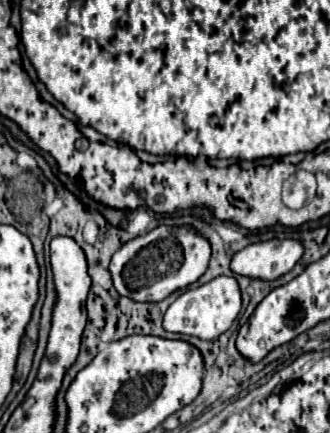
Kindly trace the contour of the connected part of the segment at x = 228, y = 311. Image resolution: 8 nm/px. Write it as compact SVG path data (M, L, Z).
M216 277L206 285L200 285L196 289L188 289L186 293L182 293L164 313L162 325L170 333L192 335L192 337L212 341L230 329L232 321L240 313L240 307L242 307L242 297L240 297L240 287L238 287L236 279L234 277Z

